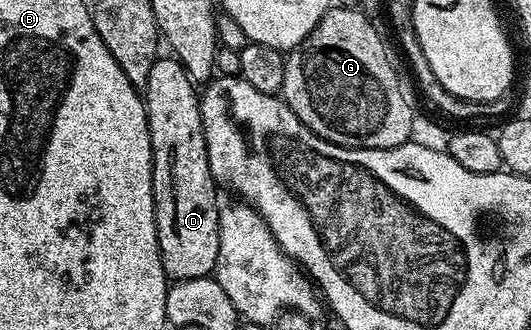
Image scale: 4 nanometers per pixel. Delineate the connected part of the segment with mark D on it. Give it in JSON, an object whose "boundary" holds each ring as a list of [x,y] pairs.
{"boundary":[[[155,59],[148,74],[144,103],[154,159],[154,221],[158,231],[158,249],[167,277],[171,281],[176,281],[209,276],[217,269],[220,203],[218,204],[218,196],[214,193],[216,191],[214,175],[208,166],[199,89],[179,60],[162,59]]]}

